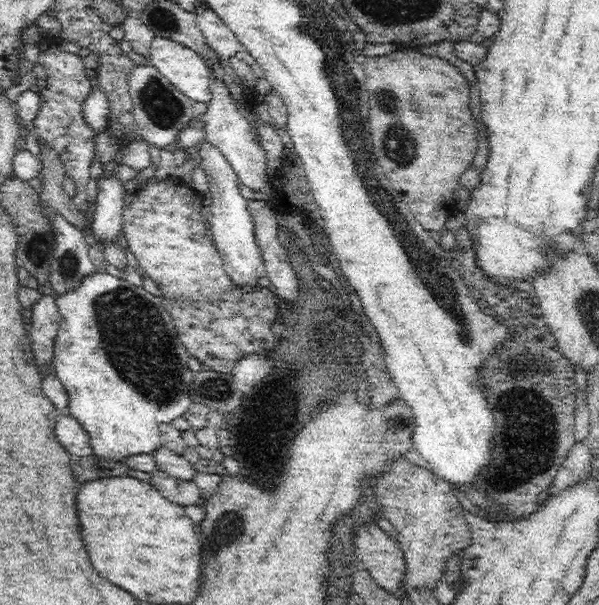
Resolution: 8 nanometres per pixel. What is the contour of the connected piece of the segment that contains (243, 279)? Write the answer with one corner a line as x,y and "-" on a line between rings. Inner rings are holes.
206,140
198,148
200,159
202,159
201,164
208,171
209,189
213,197
211,204
213,216
210,217
211,231
209,233
213,233
215,237
218,254
221,256
221,263
230,284
236,291
242,293
242,297
253,295
253,291
268,287
268,279
263,254
253,235
253,222
247,211
246,199
239,193
235,172
227,165
219,152

